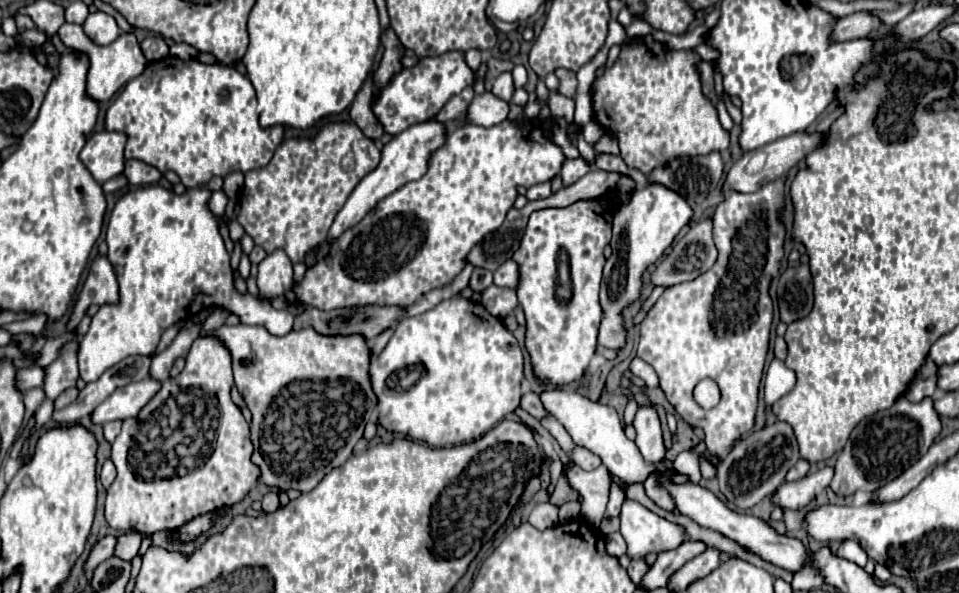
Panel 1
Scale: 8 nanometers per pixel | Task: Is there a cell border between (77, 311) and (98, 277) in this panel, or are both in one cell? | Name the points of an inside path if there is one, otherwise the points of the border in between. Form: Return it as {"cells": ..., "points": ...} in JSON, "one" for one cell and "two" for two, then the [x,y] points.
{"cells":"one","points":[[85,291]]}

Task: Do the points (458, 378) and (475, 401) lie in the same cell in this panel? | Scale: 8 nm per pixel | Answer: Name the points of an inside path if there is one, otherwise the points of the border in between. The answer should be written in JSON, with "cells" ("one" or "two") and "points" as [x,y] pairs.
{"cells":"one","points":[[468,399]]}

